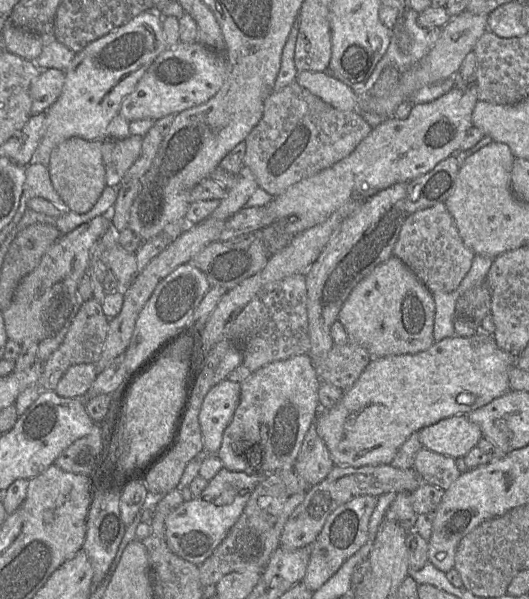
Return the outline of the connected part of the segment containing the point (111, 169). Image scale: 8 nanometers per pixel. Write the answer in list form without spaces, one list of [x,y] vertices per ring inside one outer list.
[[[130,135],[125,139],[102,140],[102,157],[106,170],[106,186],[119,187],[124,175],[137,160],[143,137]]]

